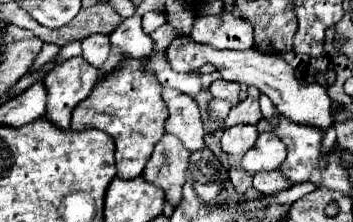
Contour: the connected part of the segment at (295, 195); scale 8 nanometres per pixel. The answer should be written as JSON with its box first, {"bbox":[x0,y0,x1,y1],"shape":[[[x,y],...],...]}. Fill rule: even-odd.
{"bbox":[275,183,317,203],"shape":[[[297,183],[297,185],[293,185],[291,189],[287,189],[287,191],[279,191],[279,193],[275,193],[275,197],[277,197],[277,201],[279,203],[293,203],[293,201],[299,201],[301,197],[305,197],[307,193],[311,193],[311,191],[315,191],[317,189],[317,185],[313,185],[313,183]]]}

